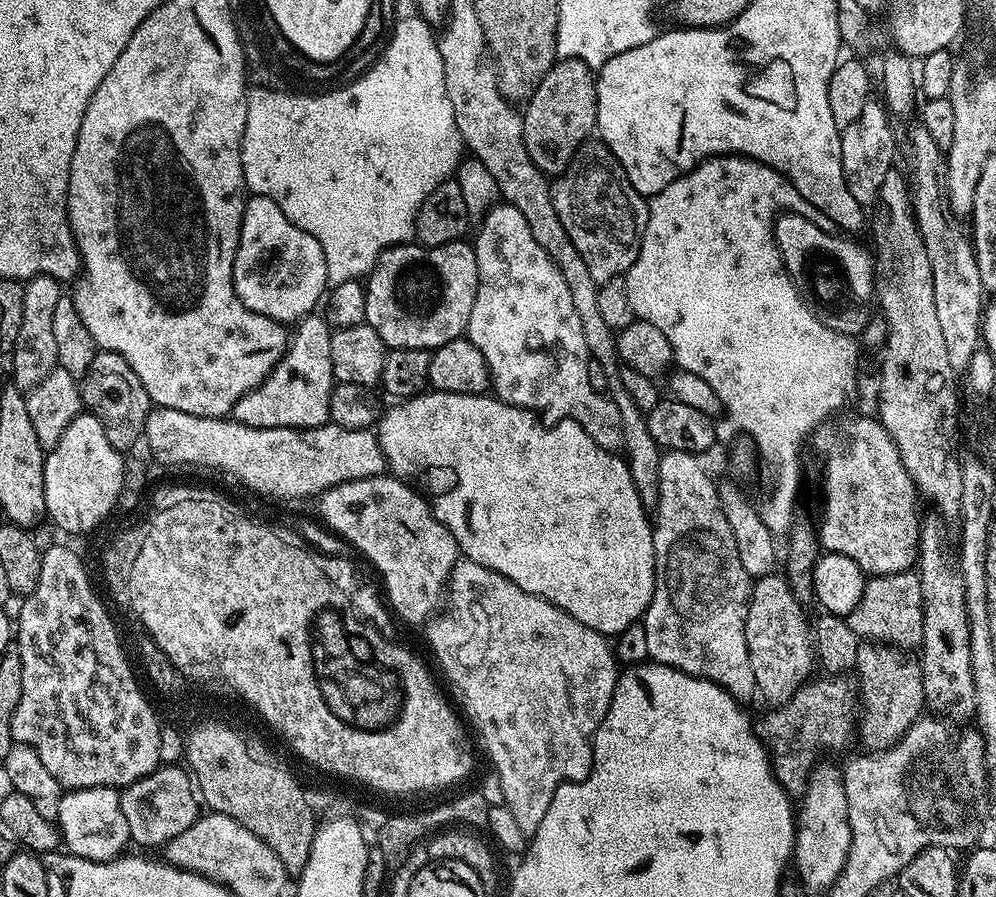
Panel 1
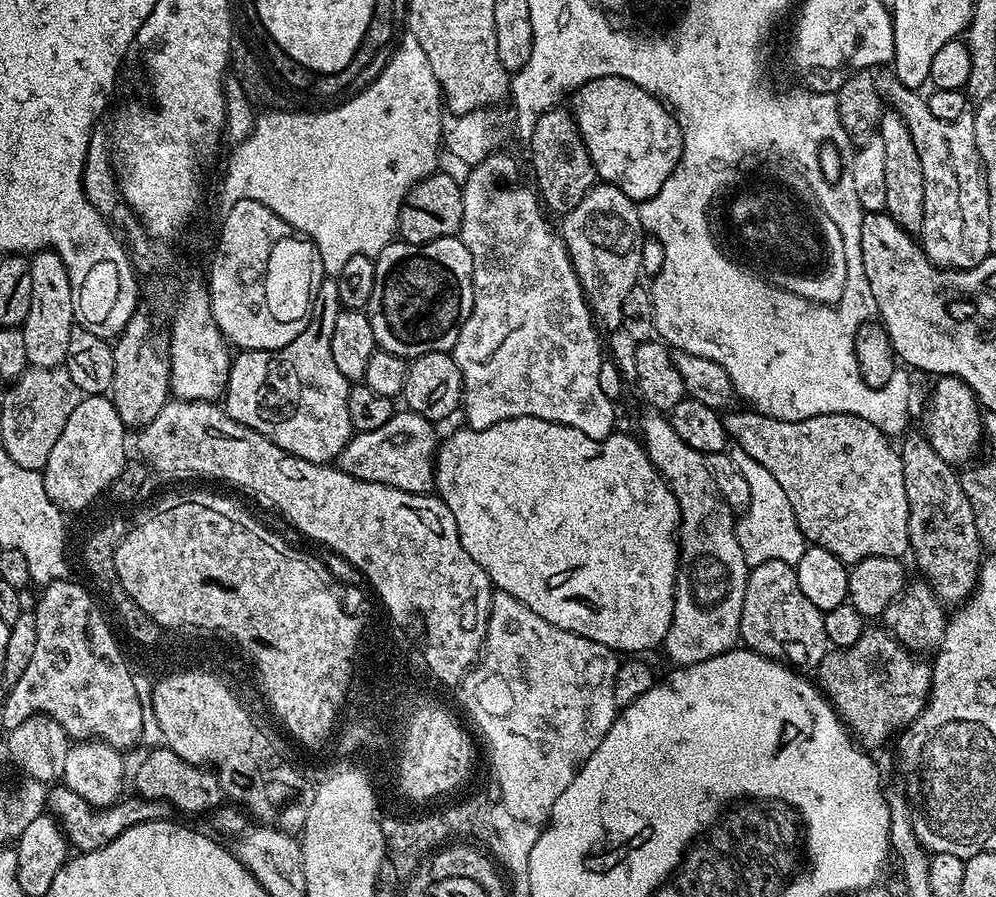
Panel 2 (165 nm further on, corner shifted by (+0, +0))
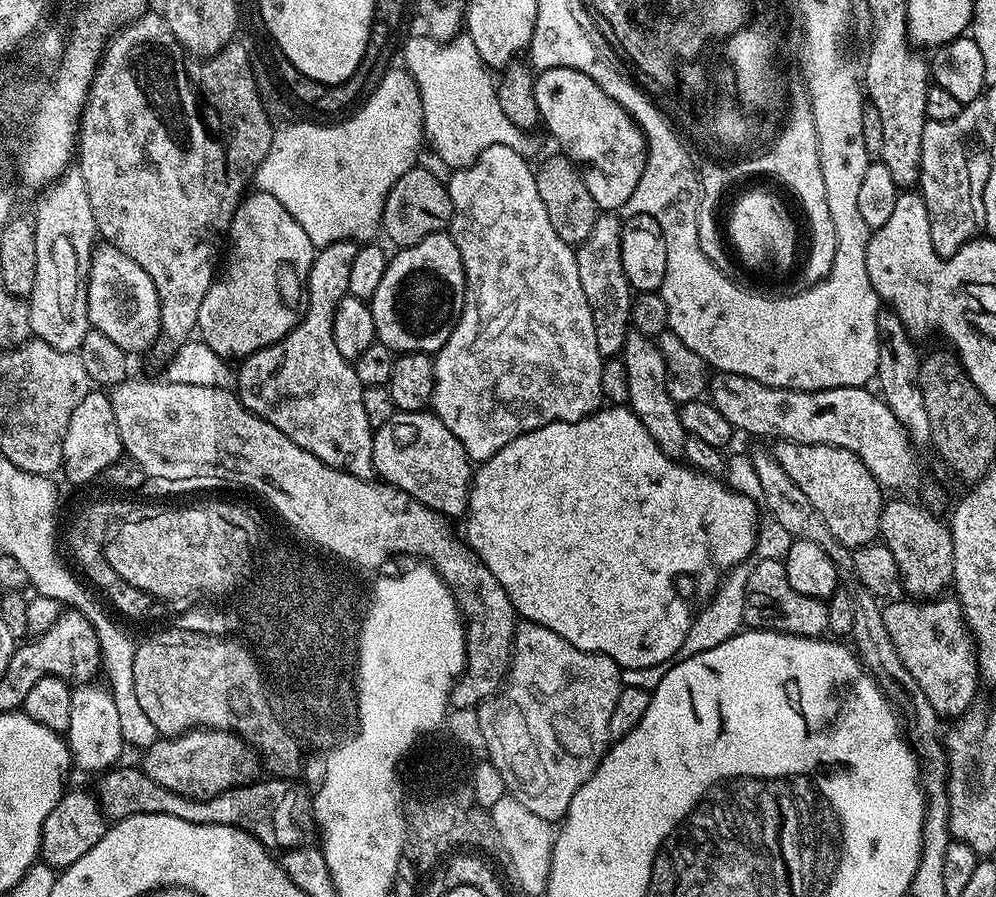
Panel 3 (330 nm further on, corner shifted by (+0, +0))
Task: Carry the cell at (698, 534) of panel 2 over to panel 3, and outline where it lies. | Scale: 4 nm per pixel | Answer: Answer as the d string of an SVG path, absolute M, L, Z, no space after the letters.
M635 330L629 331L625 338L622 359L626 366L626 376L630 378L627 407L632 409L632 413L639 418L642 426L646 426L650 438L654 438L654 442L667 456L683 457L686 433L682 426L679 407L670 398L668 367L659 343L651 336L644 336Z

